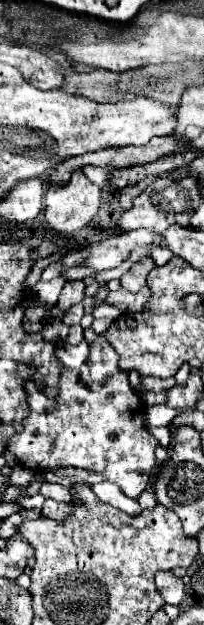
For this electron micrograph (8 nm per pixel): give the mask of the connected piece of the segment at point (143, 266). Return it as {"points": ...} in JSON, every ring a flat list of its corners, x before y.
{"points":[[142,257,138,263,132,265,132,269,128,269,122,275,122,279,120,279,122,287,132,291,132,293,140,291,146,285,146,275,148,275,148,271,152,271,152,267,156,267,154,261,150,257]]}

